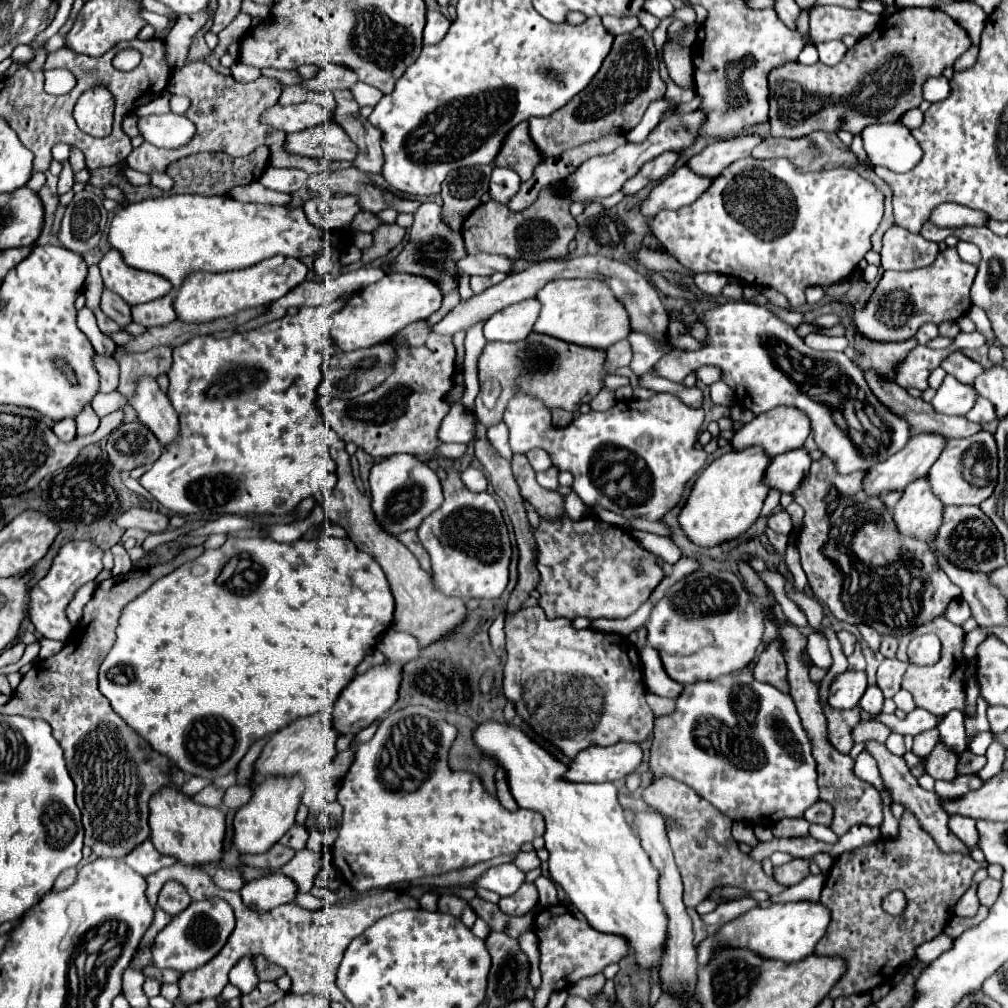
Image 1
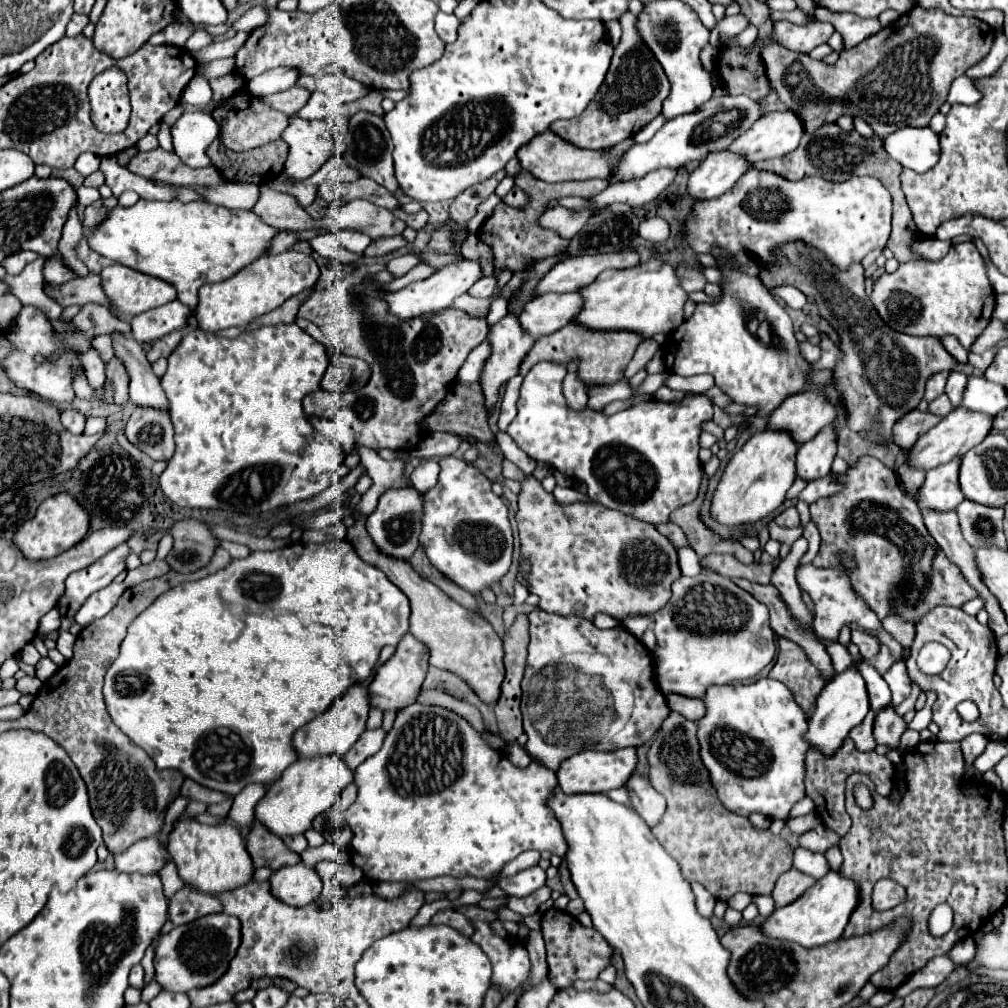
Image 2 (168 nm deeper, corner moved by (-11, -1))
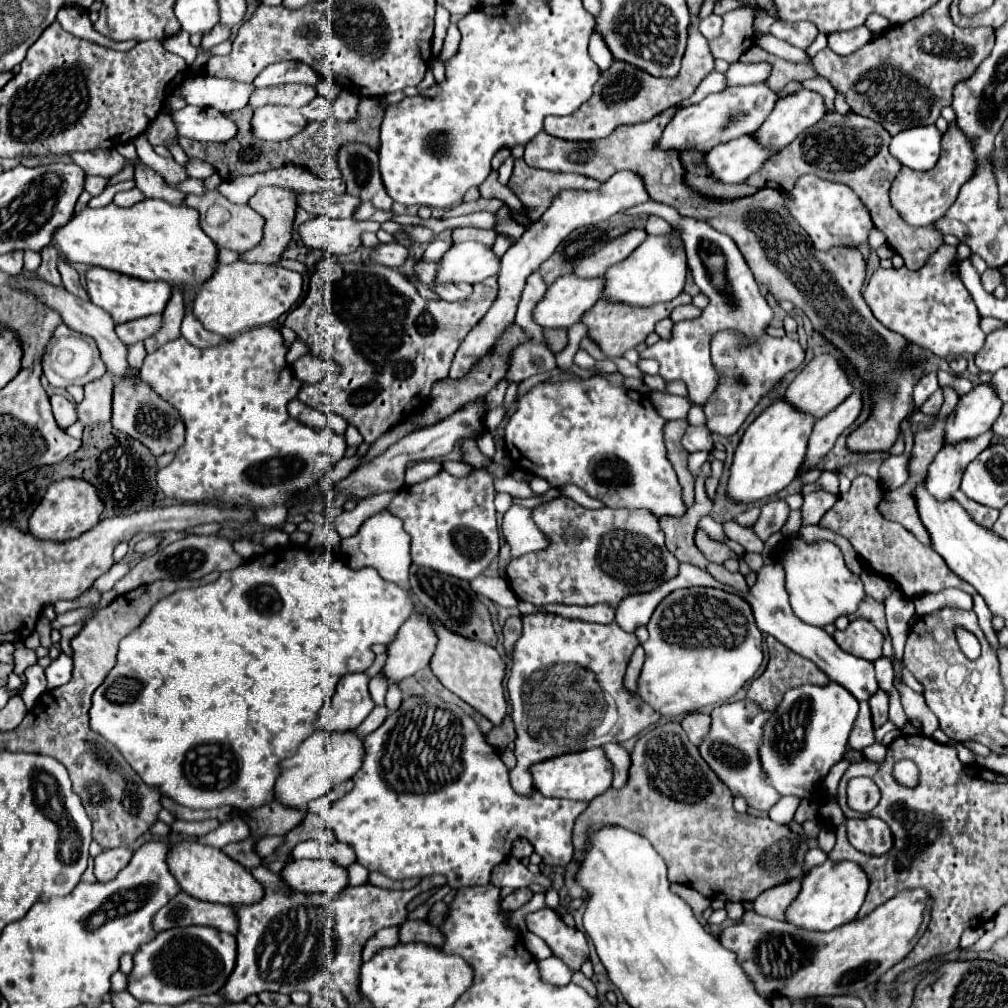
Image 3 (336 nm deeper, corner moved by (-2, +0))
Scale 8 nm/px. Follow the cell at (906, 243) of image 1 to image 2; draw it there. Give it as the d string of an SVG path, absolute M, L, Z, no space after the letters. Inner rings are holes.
M926 239L926 241L918 241L912 245L912 249L926 257L928 261L938 261L940 257L944 257L948 253L948 249L952 247L952 241L940 241L940 239Z

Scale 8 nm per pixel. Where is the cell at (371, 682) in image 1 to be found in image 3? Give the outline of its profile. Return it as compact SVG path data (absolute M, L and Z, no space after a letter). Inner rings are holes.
M411 614L399 628L397 638L387 646L387 662L381 674L389 684L399 684L403 678L413 676L425 668L435 652L437 636L427 616Z

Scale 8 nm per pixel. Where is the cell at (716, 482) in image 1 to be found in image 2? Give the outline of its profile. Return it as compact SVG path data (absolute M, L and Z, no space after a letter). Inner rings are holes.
M764 429L754 433L726 465L712 499L712 517L728 527L756 523L768 517L784 503L786 491L796 479L796 453L798 443L786 429Z

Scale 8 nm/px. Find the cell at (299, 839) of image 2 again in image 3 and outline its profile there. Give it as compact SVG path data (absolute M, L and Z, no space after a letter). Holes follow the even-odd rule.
M265 836L265 838L261 838L259 842L257 842L257 846L255 846L255 850L259 852L259 856L269 856L269 854L273 854L279 846L283 846L283 842L285 842L285 838L281 838L281 836Z

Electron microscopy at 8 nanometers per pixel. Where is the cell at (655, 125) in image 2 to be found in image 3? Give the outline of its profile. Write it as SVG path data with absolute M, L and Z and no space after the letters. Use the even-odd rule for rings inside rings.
M713 70L713 72L699 84L699 88L697 88L697 92L695 92L693 96L683 100L675 107L677 109L683 109L690 105L697 104L701 102L705 96L709 96L711 92L719 92L719 90L723 90L723 88L725 88L725 76L719 74L717 70Z

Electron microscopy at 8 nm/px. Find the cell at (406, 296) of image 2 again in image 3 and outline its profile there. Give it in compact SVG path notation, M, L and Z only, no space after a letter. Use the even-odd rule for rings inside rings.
M479 242L453 244L441 258L435 280L439 284L447 282L469 282L477 284L489 276L497 276L499 260L493 250L485 248Z

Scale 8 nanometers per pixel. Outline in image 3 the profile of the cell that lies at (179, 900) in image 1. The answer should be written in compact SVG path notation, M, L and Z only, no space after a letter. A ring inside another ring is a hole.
M179 892L153 918L155 932L163 932L163 930L169 930L175 926L191 926L191 924L213 926L217 930L235 934L237 932L235 908L225 906L225 904L223 906L209 904L205 900L195 900L193 896Z

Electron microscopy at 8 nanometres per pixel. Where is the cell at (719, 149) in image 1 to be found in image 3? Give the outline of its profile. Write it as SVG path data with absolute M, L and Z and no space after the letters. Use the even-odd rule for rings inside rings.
M801 90L793 96L777 100L767 120L759 126L757 132L751 132L749 136L755 136L759 144L767 144L767 148L783 150L797 138L797 134L819 122L823 116L823 98L817 92Z

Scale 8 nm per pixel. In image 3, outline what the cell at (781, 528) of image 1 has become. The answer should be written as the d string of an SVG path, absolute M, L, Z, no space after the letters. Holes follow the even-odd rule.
M773 500L761 508L761 516L753 526L761 540L767 540L773 532L779 532L789 518L789 506L785 500Z

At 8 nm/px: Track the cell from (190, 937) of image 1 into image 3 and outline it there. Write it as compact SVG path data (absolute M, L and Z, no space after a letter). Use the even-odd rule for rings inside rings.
M171 928L157 934L151 942L143 944L135 958L135 966L127 976L127 990L139 1002L153 1004L183 1004L199 994L215 994L235 966L235 936L227 936L217 928Z

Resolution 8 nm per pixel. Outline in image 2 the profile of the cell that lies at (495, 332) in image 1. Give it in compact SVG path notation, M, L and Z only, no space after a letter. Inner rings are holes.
M544 293L526 303L520 323L532 337L544 337L568 325L584 305L580 293Z

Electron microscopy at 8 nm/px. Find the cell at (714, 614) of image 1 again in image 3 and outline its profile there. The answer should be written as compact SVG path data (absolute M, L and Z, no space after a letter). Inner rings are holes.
M681 588L667 594L655 608L649 624L649 640L645 648L645 664L637 680L639 696L663 716L683 716L703 710L705 706L725 702L753 678L763 662L763 636L751 616L751 606L737 594L719 588Z

